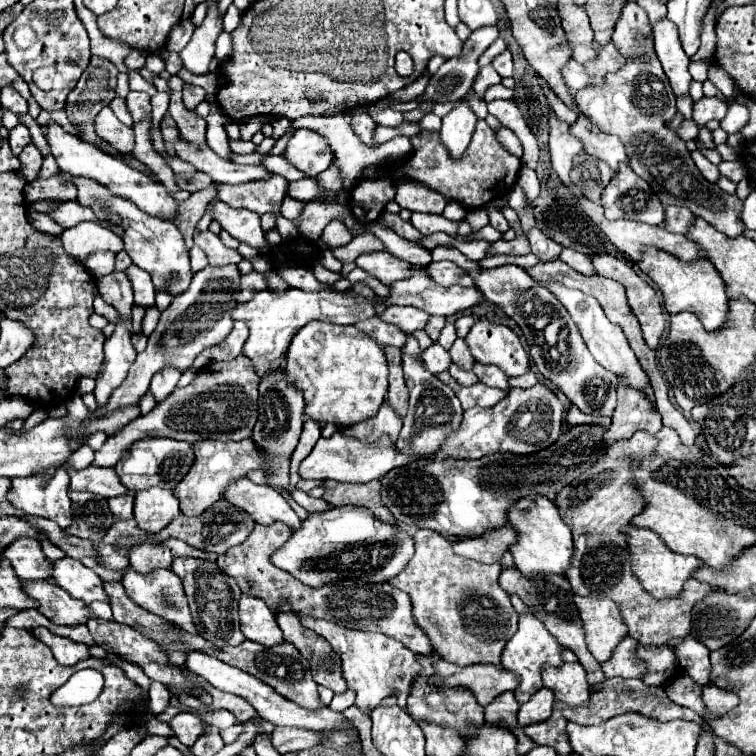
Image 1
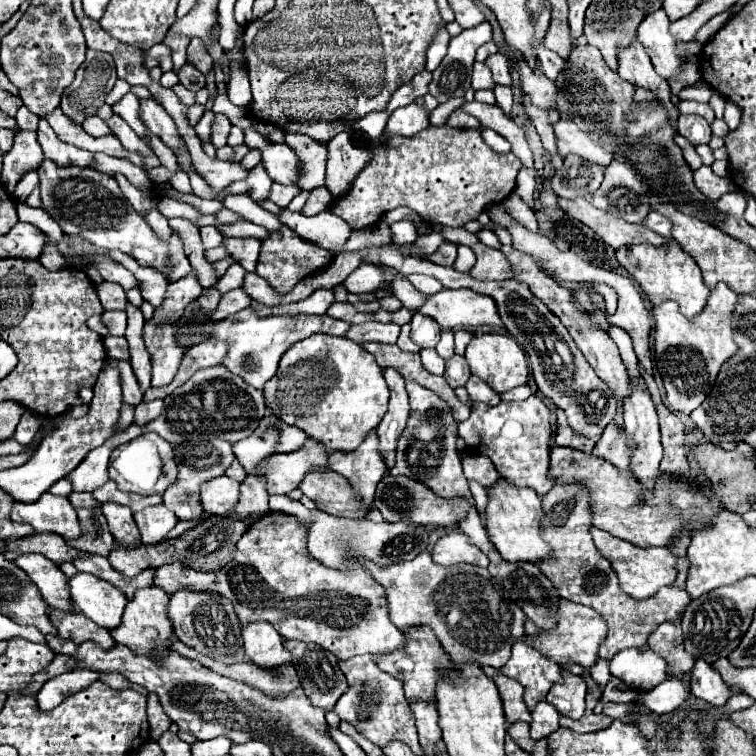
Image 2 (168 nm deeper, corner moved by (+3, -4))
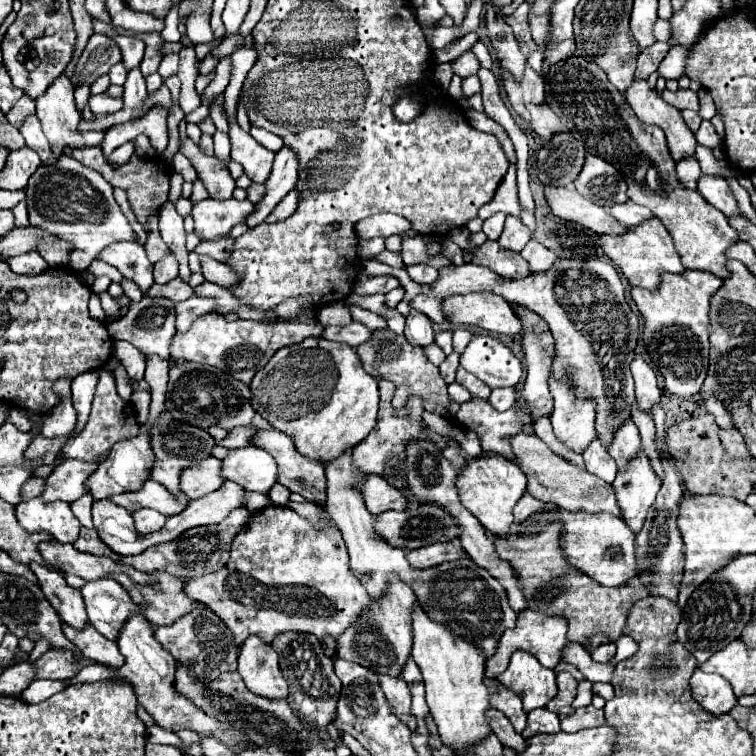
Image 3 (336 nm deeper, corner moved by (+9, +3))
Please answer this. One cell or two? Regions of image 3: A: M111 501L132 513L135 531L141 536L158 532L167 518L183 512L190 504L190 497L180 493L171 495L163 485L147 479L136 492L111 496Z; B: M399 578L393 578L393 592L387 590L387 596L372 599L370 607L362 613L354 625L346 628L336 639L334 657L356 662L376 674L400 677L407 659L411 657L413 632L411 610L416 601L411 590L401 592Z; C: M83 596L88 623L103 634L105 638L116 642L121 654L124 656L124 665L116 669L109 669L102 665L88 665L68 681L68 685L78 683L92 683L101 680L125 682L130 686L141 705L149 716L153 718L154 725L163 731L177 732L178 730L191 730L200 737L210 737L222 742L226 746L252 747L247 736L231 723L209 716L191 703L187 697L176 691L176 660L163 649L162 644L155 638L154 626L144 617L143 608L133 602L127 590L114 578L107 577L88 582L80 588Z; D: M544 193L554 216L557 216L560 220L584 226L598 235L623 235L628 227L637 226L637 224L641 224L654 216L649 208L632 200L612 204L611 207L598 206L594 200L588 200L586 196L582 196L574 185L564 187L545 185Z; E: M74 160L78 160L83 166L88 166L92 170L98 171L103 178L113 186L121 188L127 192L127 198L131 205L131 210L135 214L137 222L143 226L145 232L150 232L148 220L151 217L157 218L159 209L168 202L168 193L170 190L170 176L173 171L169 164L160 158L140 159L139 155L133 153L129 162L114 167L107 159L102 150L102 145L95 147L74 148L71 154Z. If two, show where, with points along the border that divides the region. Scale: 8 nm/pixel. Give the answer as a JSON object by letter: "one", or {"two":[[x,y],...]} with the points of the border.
{"A":{"two":[[132,513],[140,507],[148,507],[167,517]]},"B":"one","C":{"two":[[143,615],[137,613],[133,615],[119,630],[115,638],[116,641]]},"D":{"two":[[606,207],[606,211],[612,217],[627,227]]},"E":"one"}

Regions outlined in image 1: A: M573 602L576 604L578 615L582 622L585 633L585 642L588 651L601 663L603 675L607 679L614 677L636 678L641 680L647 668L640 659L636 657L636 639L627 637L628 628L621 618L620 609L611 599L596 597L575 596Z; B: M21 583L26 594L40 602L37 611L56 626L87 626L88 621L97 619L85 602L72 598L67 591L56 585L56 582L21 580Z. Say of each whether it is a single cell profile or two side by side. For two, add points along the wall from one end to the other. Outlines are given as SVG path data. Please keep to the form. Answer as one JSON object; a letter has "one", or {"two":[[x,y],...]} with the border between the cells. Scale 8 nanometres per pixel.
{"A":{"two":[[626,635],[611,651],[611,655],[601,663]]},"B":"one"}

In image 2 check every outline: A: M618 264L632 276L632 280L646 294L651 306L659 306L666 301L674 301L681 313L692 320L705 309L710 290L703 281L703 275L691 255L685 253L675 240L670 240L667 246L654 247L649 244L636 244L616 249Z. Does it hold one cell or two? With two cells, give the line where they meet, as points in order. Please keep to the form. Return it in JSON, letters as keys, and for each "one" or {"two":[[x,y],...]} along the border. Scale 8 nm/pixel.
{"A":"one"}

